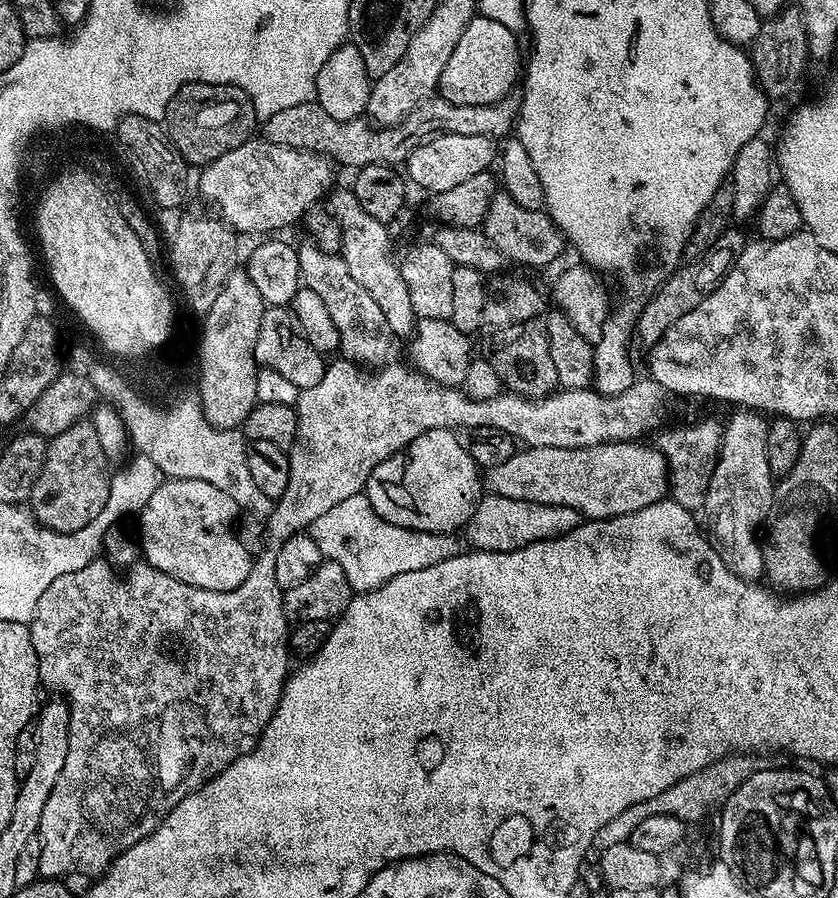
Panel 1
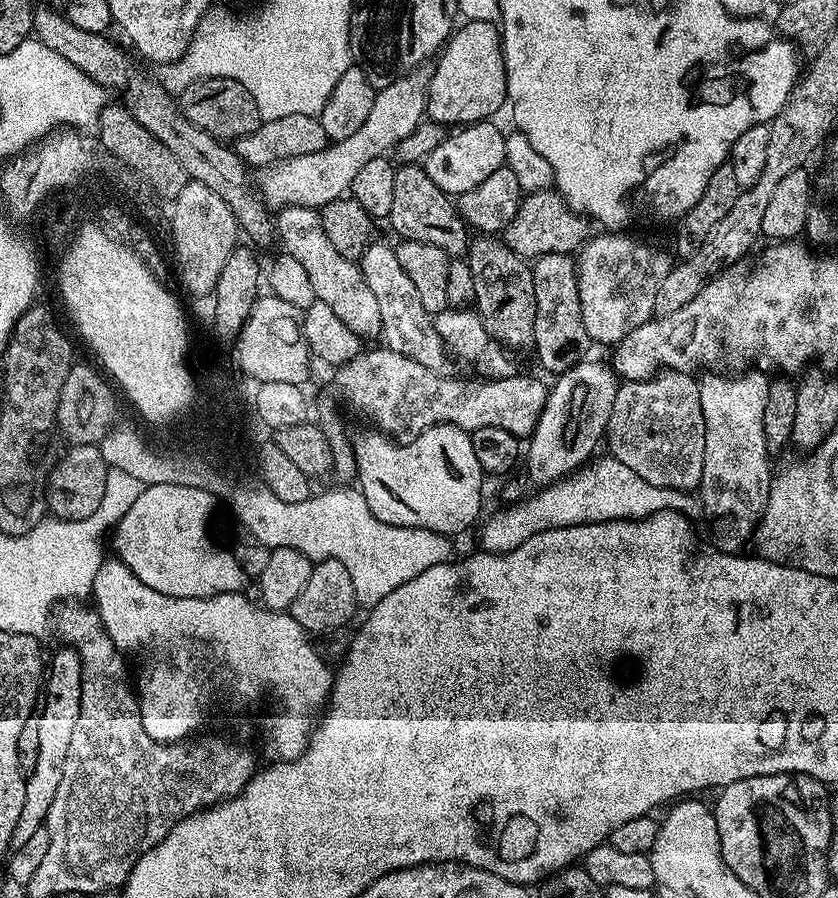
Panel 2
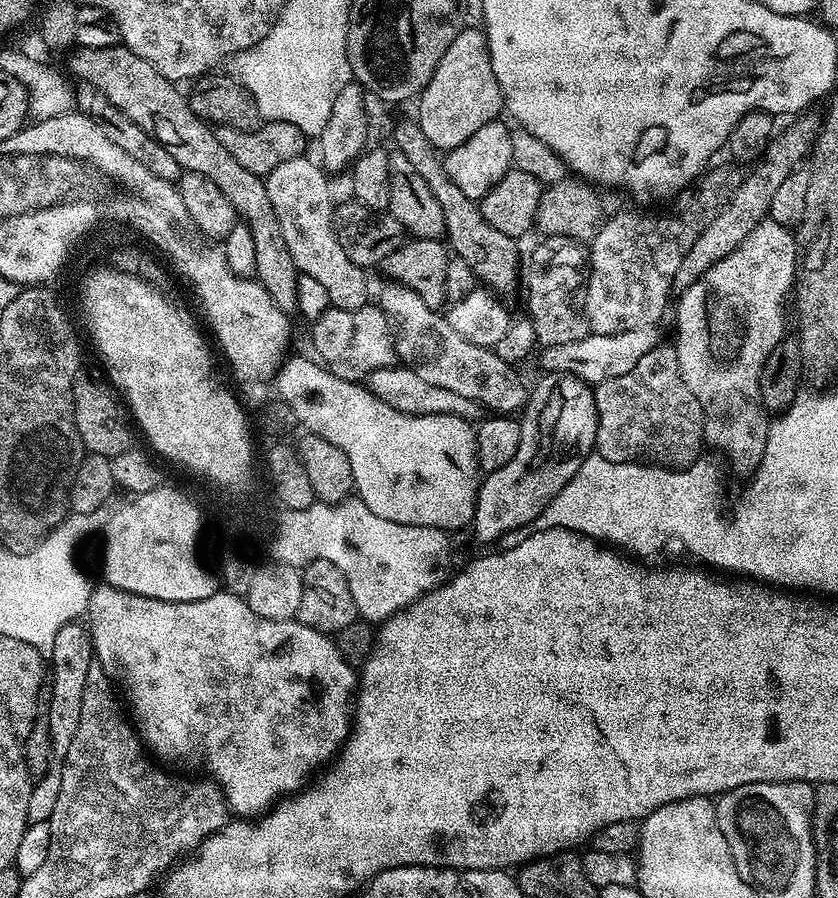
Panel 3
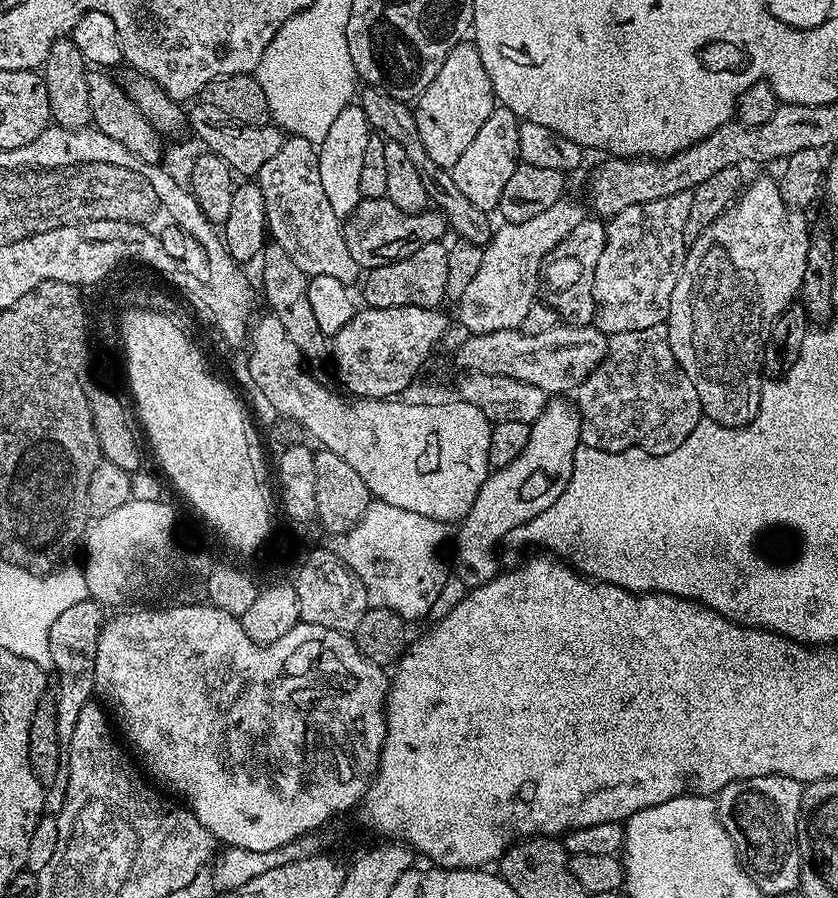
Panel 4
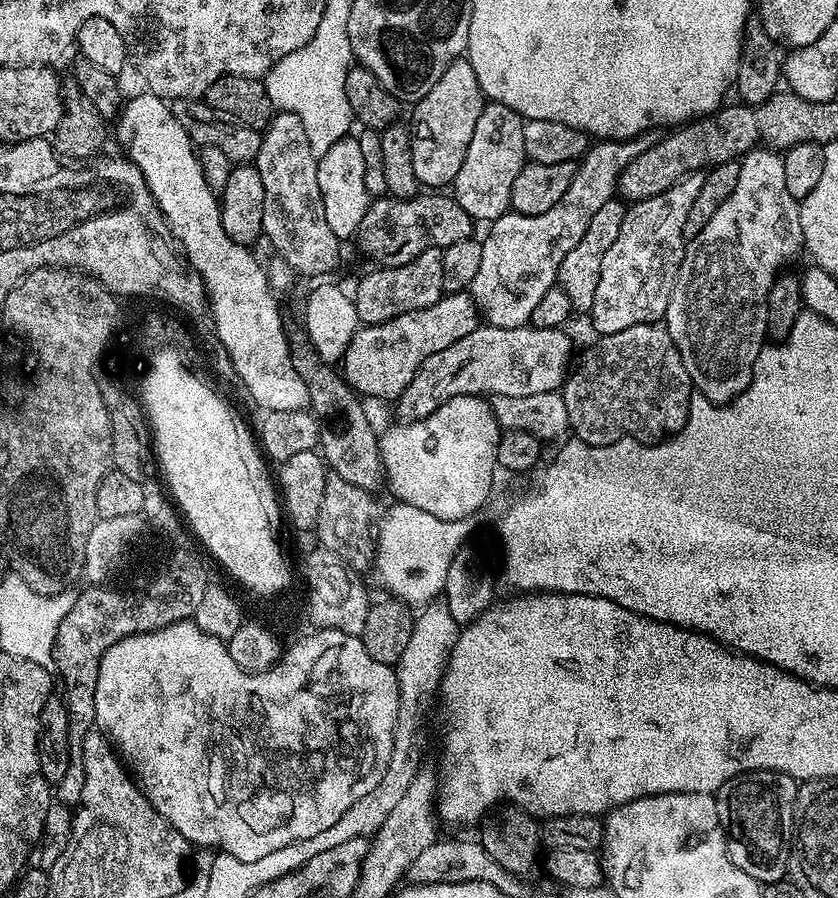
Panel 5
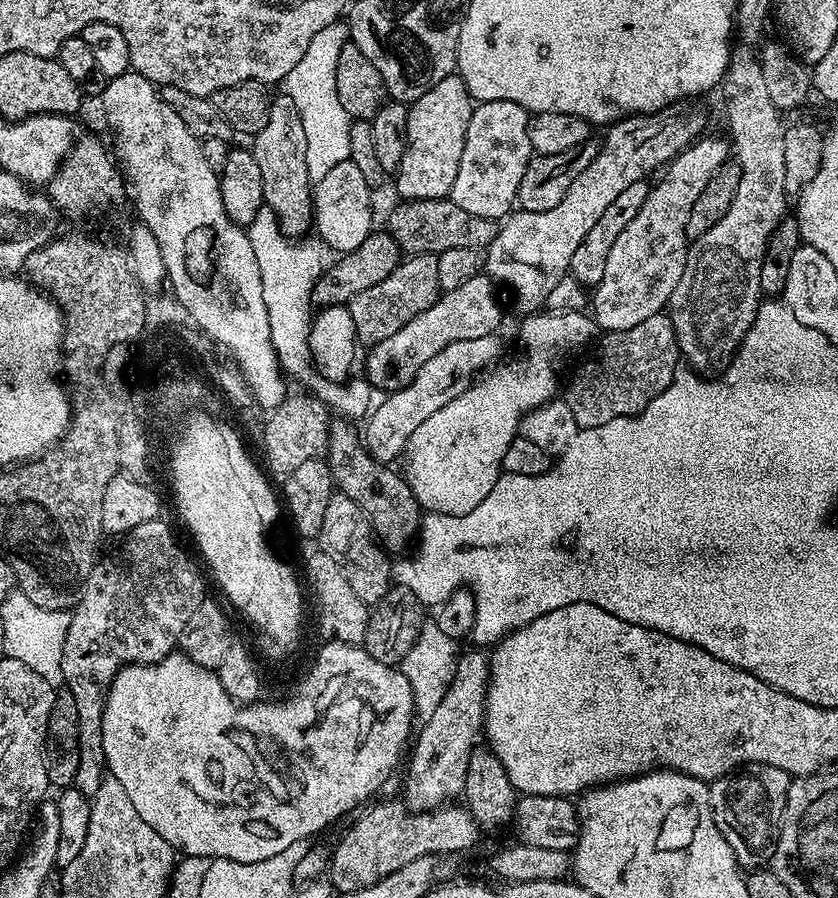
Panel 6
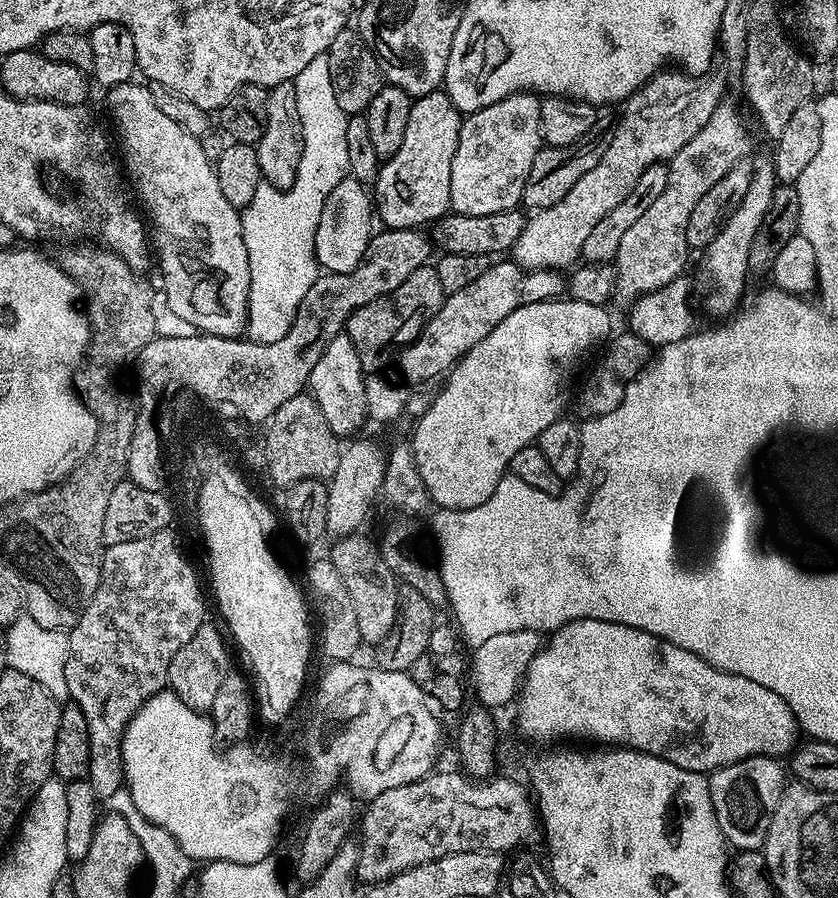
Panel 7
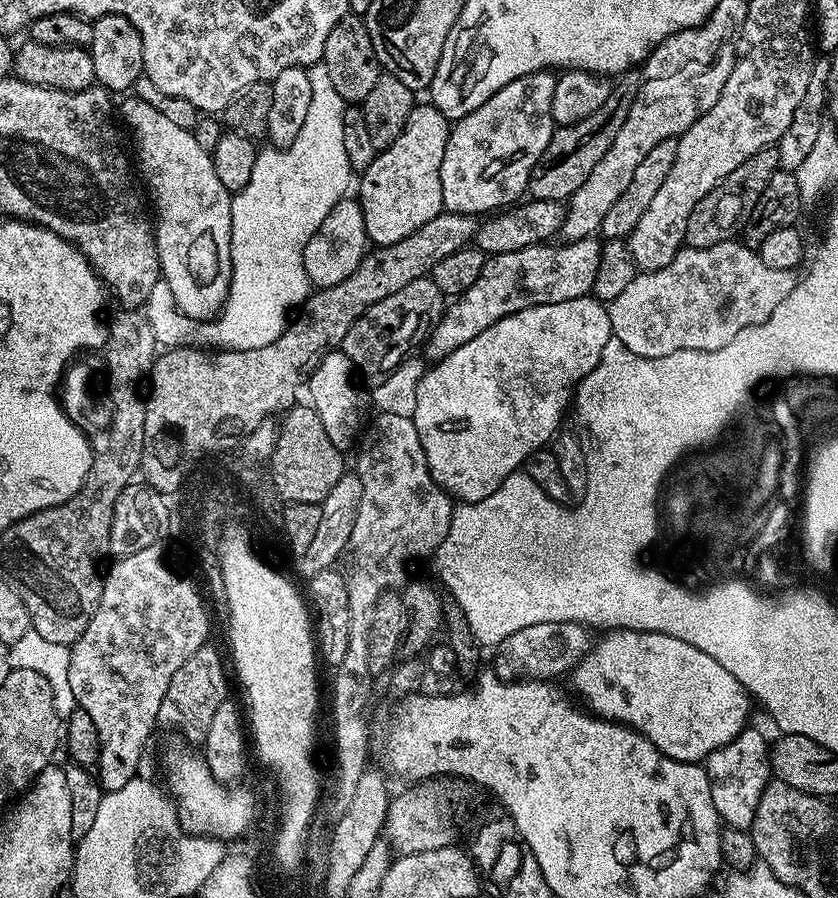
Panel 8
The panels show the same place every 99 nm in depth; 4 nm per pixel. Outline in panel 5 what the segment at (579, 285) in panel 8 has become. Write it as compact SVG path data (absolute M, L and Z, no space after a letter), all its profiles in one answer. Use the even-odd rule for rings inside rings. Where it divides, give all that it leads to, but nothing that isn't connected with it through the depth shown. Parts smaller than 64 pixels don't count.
M467 291L445 294L434 306L426 306L422 310L414 310L406 314L398 314L398 318L390 318L381 324L366 324L356 329L350 346L346 346L342 361L342 375L345 383L361 397L373 396L376 400L395 401L410 386L410 378L418 374L422 362L430 358L430 354L438 354L438 350L446 350L446 346L458 342L458 338L466 338L481 323L482 317L476 304Z

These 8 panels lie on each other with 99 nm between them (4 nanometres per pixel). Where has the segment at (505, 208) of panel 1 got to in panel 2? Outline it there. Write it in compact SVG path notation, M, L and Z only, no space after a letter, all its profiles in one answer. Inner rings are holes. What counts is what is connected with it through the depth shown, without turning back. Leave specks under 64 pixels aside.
M555 190L546 192L529 192L521 199L518 214L510 222L510 226L504 229L502 239L504 243L510 246L510 250L514 250L514 254L524 257L525 260L531 262L538 256L544 254L572 254L584 247L584 241L589 239L590 231L589 221L581 216L578 212L573 212L568 204Z

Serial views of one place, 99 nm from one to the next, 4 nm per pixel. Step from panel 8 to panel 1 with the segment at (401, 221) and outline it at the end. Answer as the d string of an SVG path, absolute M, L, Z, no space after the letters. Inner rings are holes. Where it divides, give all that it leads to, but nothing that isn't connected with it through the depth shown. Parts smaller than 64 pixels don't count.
M477 14L462 30L462 38L458 38L458 46L450 53L446 67L442 69L442 78L438 85L438 95L446 98L446 102L454 102L462 106L482 106L505 100L513 95L515 86L522 76L522 52L517 33L502 26L484 15Z

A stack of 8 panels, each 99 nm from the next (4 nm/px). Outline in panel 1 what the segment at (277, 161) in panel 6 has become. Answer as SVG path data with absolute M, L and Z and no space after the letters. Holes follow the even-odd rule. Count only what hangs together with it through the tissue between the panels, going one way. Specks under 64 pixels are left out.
M314 242L307 243L296 248L300 278L303 287L314 290L314 294L322 298L334 326L338 326L339 355L356 365L383 365L389 359L388 351L394 343L392 331L386 322L386 314L382 314L378 302L374 302L374 298L370 298L365 288L350 275L346 262L339 254L322 250Z

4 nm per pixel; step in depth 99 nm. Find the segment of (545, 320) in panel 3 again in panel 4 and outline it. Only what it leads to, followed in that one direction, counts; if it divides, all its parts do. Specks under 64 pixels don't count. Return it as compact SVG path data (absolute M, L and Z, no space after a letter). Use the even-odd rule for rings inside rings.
M585 218L574 226L574 230L544 260L540 270L539 299L546 306L557 312L560 322L569 324L571 328L587 328L595 321L596 303L594 302L594 270L598 266L598 258L602 258L602 246L606 246L606 234L608 233L605 221L600 218Z

